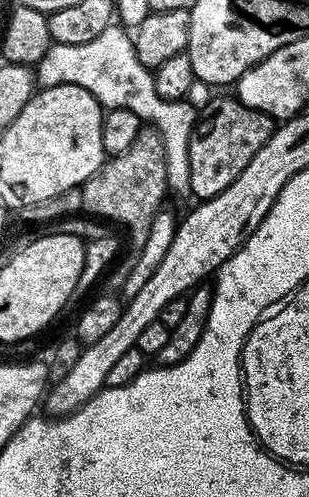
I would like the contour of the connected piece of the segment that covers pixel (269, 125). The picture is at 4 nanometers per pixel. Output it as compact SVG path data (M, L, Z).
M230 97L213 99L204 108L195 130L190 131L189 148L185 152L185 175L199 200L225 192L225 188L245 172L245 164L257 156L277 125L276 119L265 112L241 104L238 97Z

